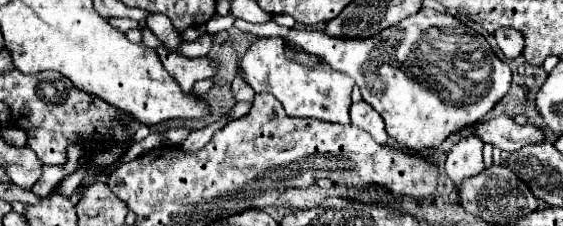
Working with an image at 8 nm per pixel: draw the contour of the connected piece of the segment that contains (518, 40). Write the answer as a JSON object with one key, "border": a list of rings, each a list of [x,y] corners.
{"border":[[[499,28],[495,32],[495,40],[501,48],[501,52],[505,54],[505,58],[515,60],[523,54],[523,46],[525,46],[525,38],[521,32],[513,30],[513,28]]]}

